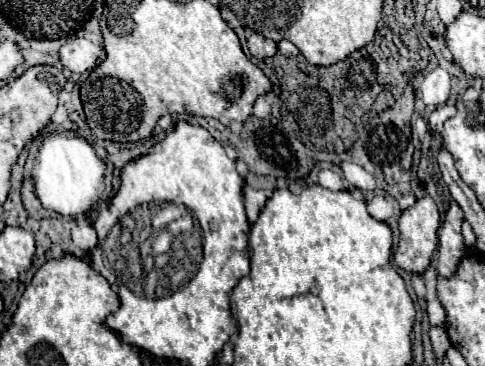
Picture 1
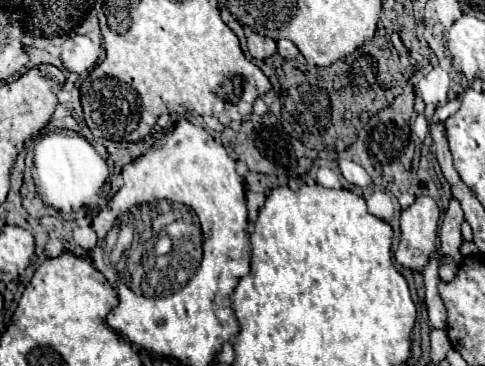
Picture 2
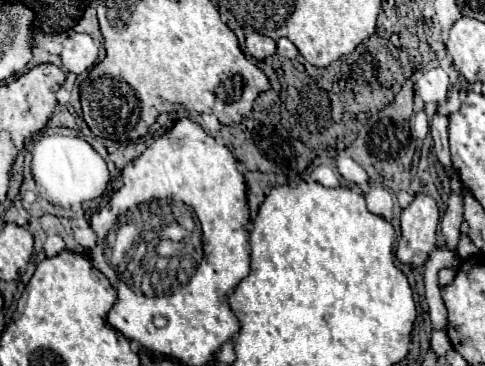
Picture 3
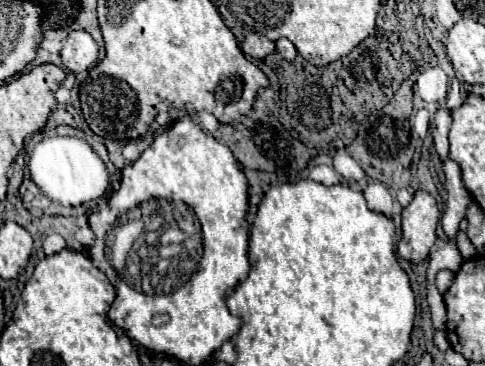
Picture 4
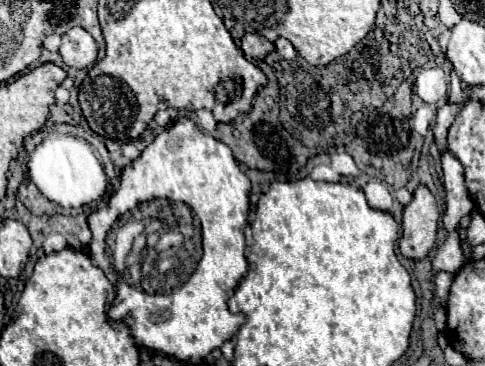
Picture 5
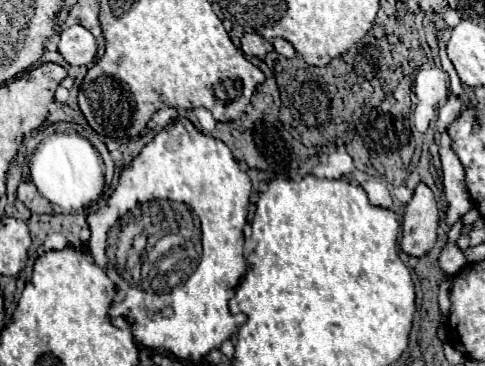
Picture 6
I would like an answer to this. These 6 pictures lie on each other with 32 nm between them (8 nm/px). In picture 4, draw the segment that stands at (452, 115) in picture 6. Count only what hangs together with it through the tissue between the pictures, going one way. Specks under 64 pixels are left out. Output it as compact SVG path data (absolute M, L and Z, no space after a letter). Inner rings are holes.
M440 108L434 116L432 122L432 136L434 136L434 146L436 152L440 154L442 160L448 158L448 130L452 124L452 112L448 108Z

